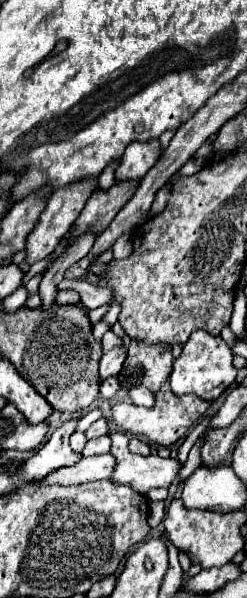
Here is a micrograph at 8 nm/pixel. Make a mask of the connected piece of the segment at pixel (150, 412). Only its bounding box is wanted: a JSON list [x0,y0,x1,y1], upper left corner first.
[112,382,210,446]

